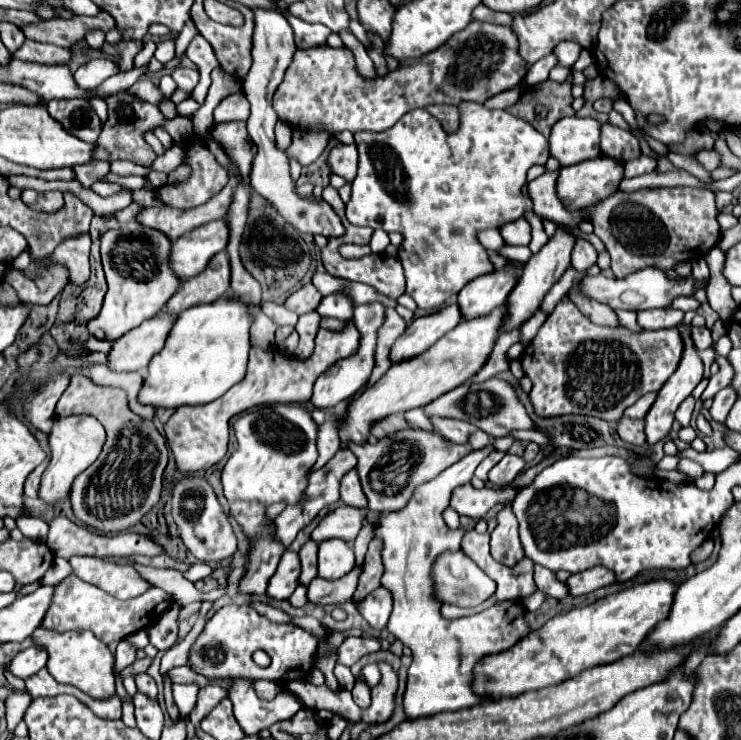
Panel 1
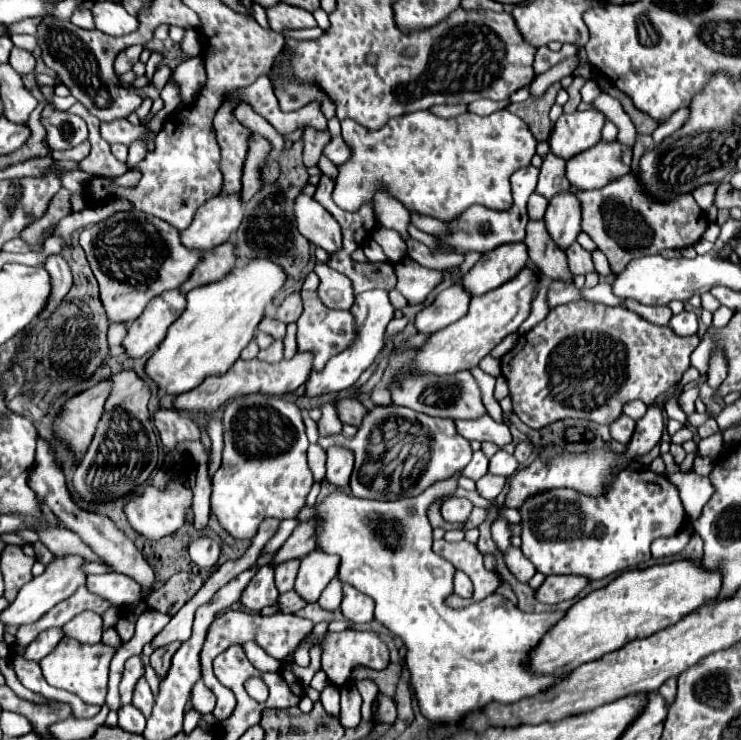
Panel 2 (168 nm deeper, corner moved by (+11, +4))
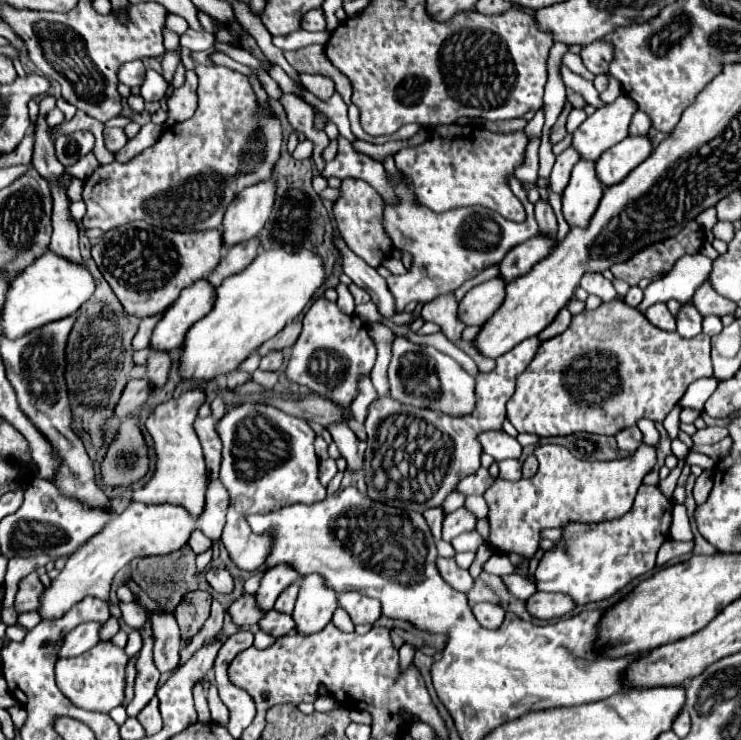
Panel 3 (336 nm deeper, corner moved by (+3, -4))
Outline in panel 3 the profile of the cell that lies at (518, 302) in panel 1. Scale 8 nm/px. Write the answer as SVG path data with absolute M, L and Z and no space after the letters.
M581 158L581 160L577 162L577 166L573 166L569 186L567 186L565 192L563 192L563 216L565 216L567 224L569 224L569 226L581 226L581 228L585 228L585 226L589 224L591 216L595 214L601 196L603 196L603 184L601 184L599 178L597 178L595 162L585 162L585 160Z

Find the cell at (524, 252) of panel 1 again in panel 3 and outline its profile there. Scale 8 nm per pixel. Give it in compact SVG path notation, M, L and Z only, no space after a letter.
M443 294L435 298L433 302L427 302L421 308L421 318L427 322L435 322L441 326L441 332L451 340L458 348L469 355L481 372L490 372L495 368L495 360L481 356L473 341L465 341L461 338L461 332L465 330L465 324L459 318L457 300L453 294Z

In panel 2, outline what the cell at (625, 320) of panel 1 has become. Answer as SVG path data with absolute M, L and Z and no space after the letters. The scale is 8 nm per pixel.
M549 282L549 292L547 292L549 308L557 304L567 304L571 301L582 300L581 290L579 288L565 288L561 282Z

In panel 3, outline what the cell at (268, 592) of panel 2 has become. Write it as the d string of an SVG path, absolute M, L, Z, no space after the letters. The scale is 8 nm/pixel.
M241 596L227 608L227 612L237 626L255 626L263 618L263 612L255 606L255 596Z

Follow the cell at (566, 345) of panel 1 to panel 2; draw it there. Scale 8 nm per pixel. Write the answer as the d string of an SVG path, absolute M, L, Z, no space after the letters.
M581 300L551 308L543 322L519 336L517 346L501 358L501 372L509 382L513 412L531 428L543 428L563 418L587 418L597 424L611 424L621 416L621 408L627 402L643 400L651 404L659 394L669 390L689 370L689 356L697 344L697 336L683 338L667 326L653 326L625 306L611 308Z

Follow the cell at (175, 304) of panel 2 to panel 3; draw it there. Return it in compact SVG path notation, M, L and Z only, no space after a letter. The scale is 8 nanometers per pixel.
M205 280L193 282L193 286L185 288L177 302L163 312L161 322L153 330L151 348L153 350L175 350L183 346L183 338L187 330L209 310L213 310L215 288Z

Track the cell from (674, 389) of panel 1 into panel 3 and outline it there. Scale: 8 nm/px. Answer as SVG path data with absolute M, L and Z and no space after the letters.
M557 444L537 446L533 454L539 460L539 470L533 478L519 480L519 482L509 482L509 480L497 478L493 482L493 486L483 494L483 498L491 510L491 516L487 516L489 518L489 546L495 548L497 552L503 552L503 554L515 552L521 556L533 556L535 550L539 548L541 532L547 528L563 528L565 524L573 524L573 522L597 524L597 522L613 520L613 518L627 514L627 510L633 506L635 494L637 494L645 474L649 474L653 470L655 460L657 460L655 448L651 448L647 444L641 444L633 456L627 456L623 460L611 460L611 462L577 460L575 456L571 456L569 450L565 450L565 446L557 446Z

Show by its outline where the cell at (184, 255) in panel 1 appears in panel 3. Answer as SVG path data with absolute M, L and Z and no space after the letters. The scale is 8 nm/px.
M273 178L241 190L241 194L237 194L225 212L221 226L223 242L227 246L233 246L255 238L261 232L261 226L265 226L269 220L275 196L277 180Z

